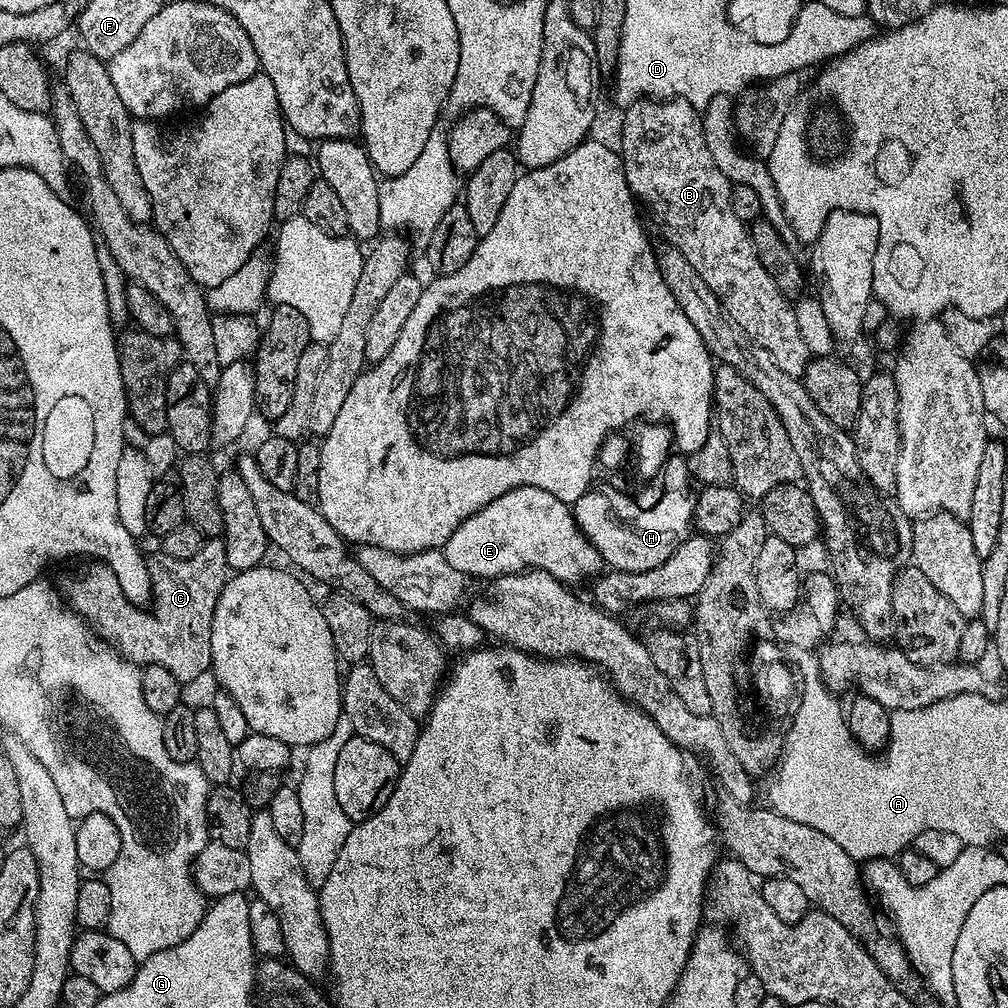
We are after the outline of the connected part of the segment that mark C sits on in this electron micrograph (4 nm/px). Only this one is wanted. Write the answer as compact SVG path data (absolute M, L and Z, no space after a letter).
M220 538L205 539L202 550L198 550L198 554L194 554L194 558L179 560L178 558L170 558L163 554L157 555L157 557L157 560L154 560L154 558L148 560L148 573L152 579L152 598L150 601L150 609L152 608L152 612L144 612L148 610L129 602L126 598L126 594L122 592L122 586L118 584L118 578L114 574L114 570L103 562L89 563L92 565L90 565L81 576L76 576L73 580L66 581L64 588L62 587L62 596L68 607L71 608L77 616L81 616L85 622L91 625L91 627L98 633L100 639L103 640L104 643L112 645L112 647L120 653L123 659L126 659L137 666L143 666L145 664L149 664L150 666L163 666L165 670L170 670L170 674L174 674L174 678L180 680L181 685L188 686L188 683L190 683L191 680L198 679L203 672L207 673L212 667L212 655L210 654L210 626L214 622L214 606L218 606L218 598L224 589L224 582L229 579L230 576L230 569L226 562L224 541Z

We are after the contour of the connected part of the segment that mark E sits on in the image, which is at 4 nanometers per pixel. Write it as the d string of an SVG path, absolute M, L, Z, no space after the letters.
M534 486L515 488L494 498L494 502L490 502L470 518L466 518L466 522L462 522L458 530L450 534L442 551L446 562L450 562L454 570L462 570L469 578L475 578L475 576L495 578L537 568L550 574L554 579L562 581L565 586L577 586L576 584L582 583L587 576L599 577L606 568L603 557L576 525L573 509L558 498L554 498L554 494L546 490L538 490Z

